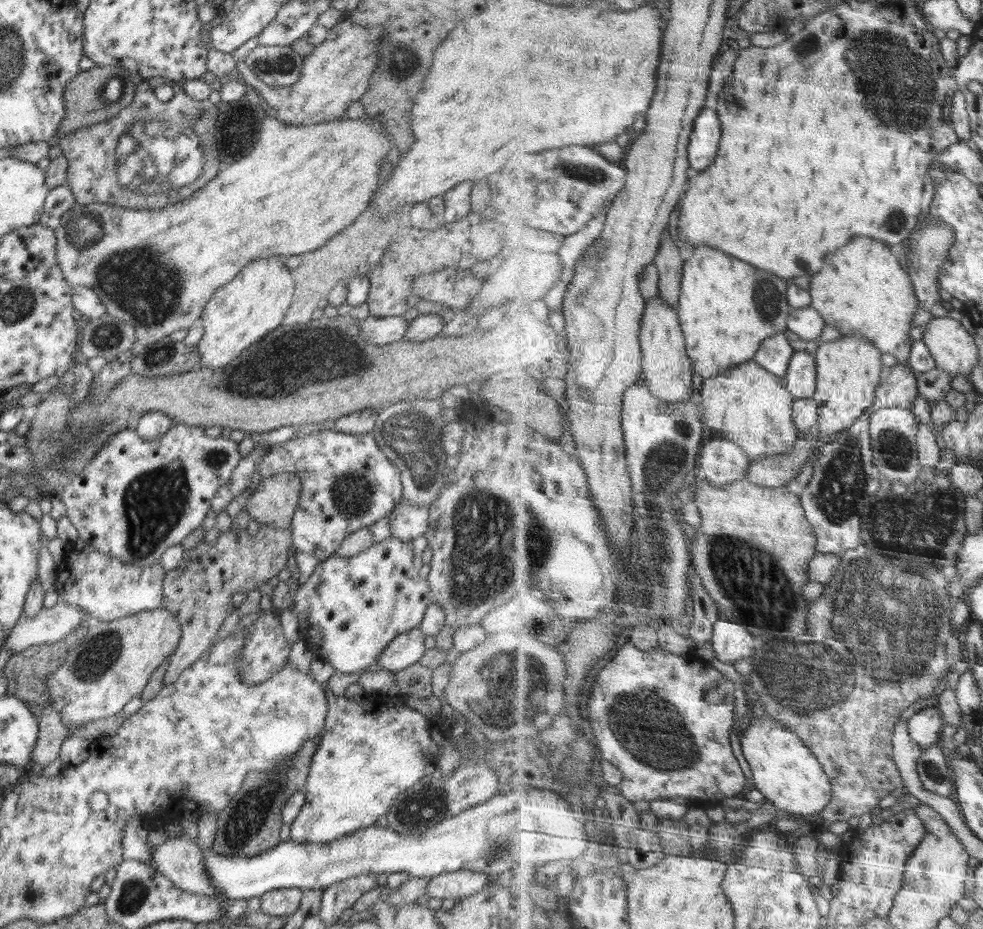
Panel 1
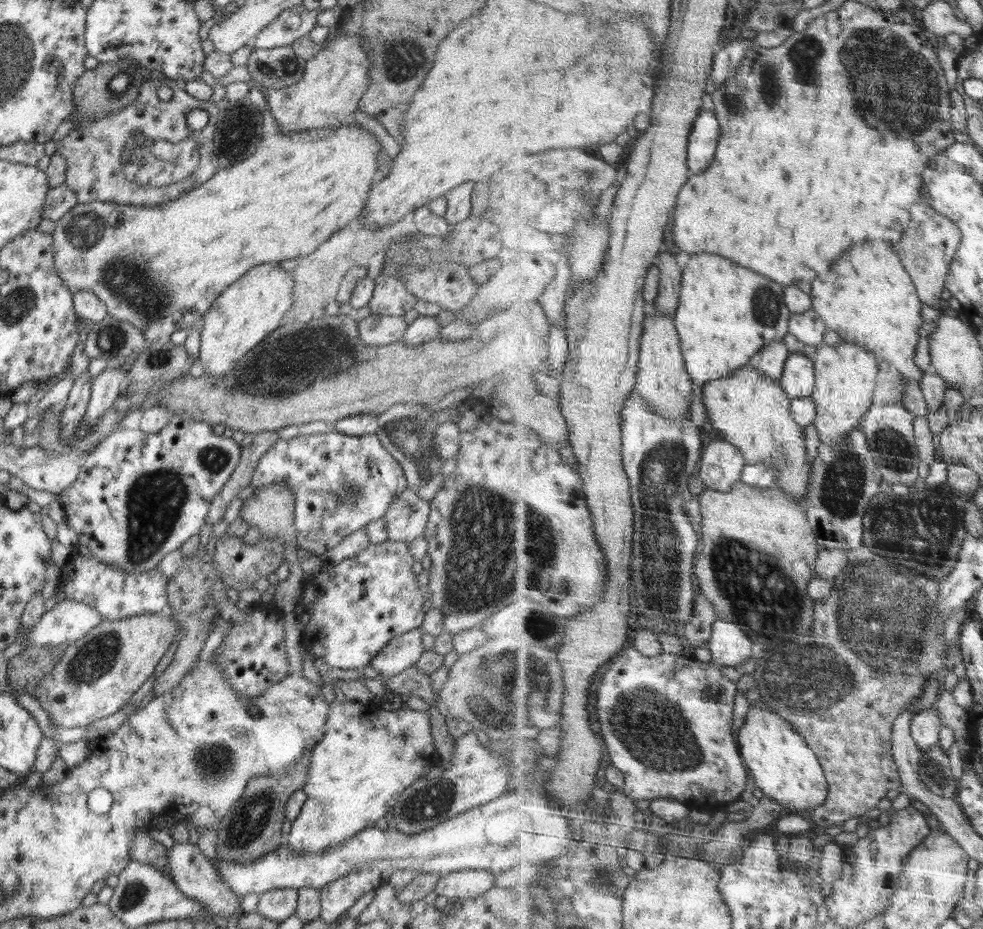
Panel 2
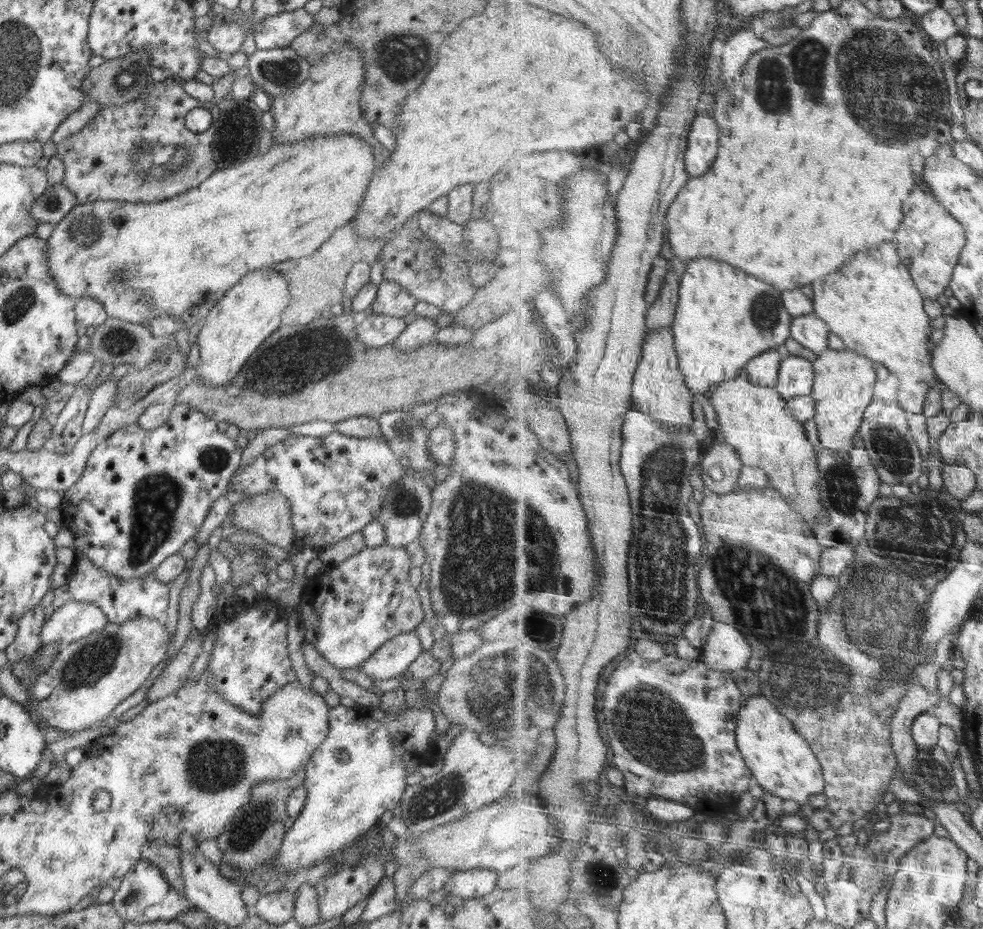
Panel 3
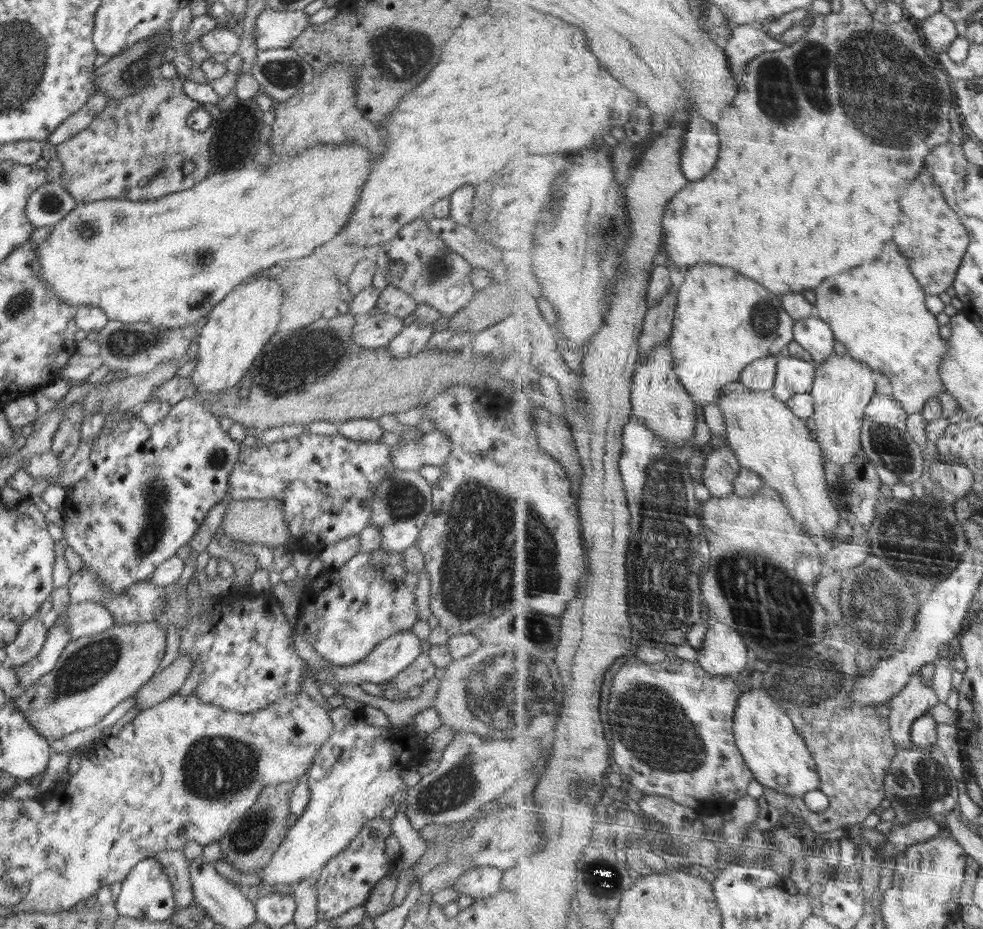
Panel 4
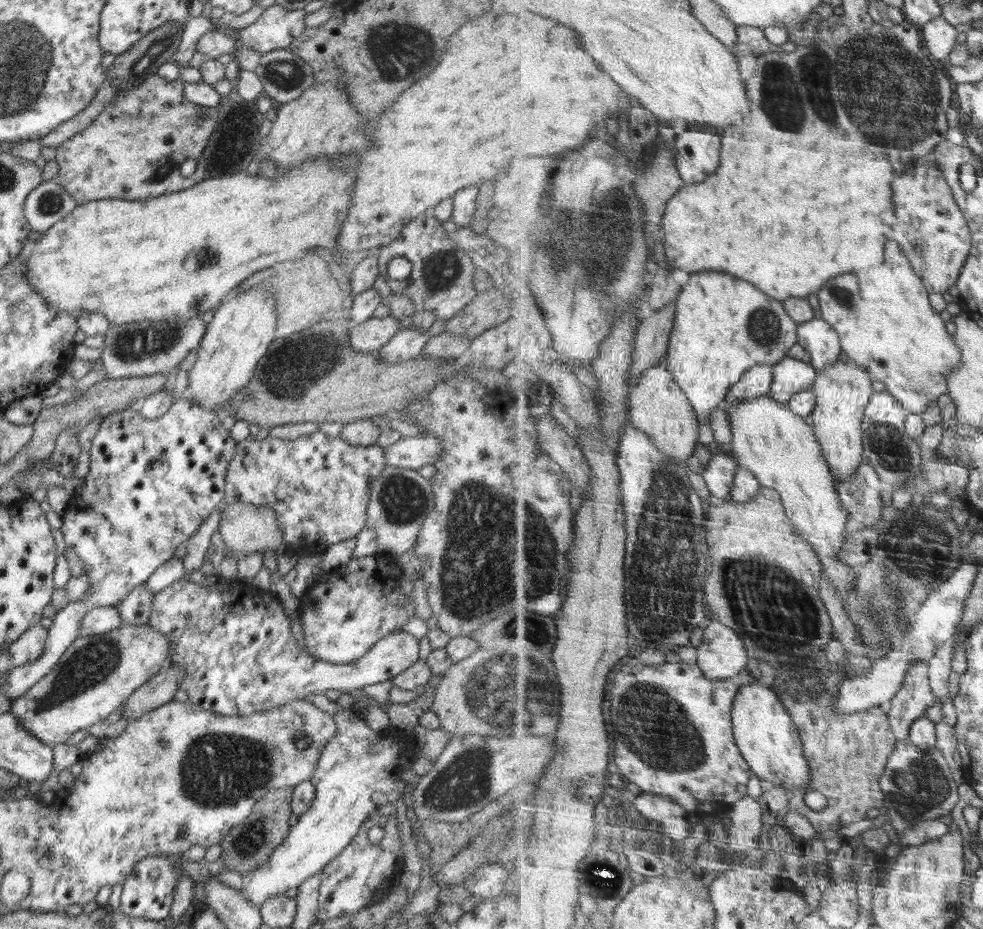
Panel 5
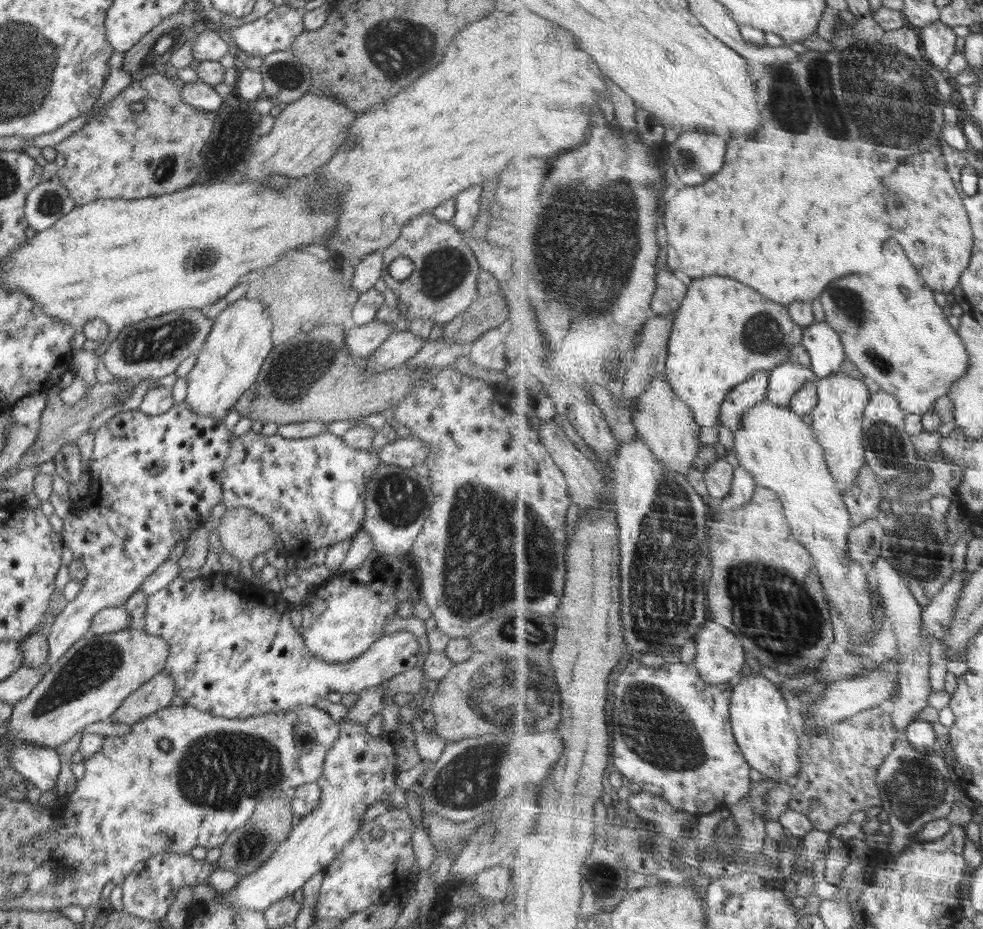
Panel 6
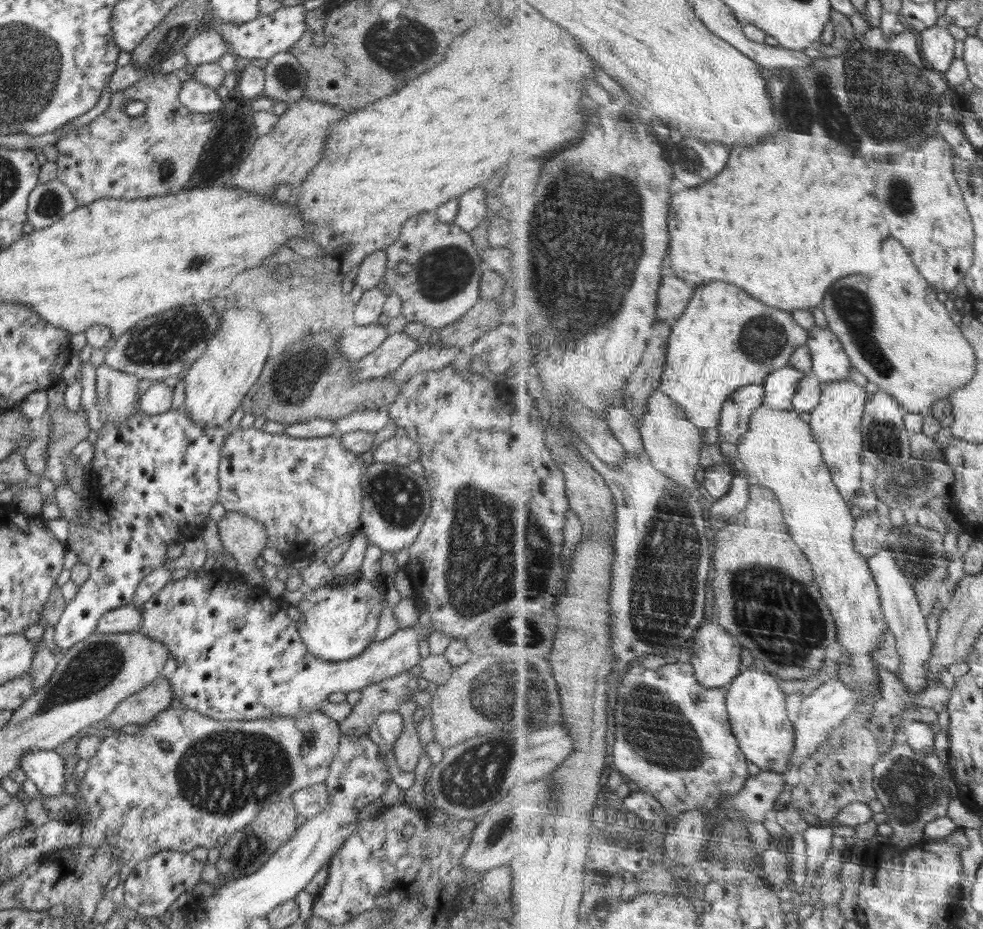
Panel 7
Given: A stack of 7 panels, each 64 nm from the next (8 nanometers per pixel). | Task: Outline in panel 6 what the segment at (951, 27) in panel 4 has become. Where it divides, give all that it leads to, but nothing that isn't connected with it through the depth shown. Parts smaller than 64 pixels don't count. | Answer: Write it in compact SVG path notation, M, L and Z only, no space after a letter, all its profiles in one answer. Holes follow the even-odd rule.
M934 22L933 25L923 29L922 38L930 60L938 68L947 70L958 50L956 48L958 36L953 28L944 22Z

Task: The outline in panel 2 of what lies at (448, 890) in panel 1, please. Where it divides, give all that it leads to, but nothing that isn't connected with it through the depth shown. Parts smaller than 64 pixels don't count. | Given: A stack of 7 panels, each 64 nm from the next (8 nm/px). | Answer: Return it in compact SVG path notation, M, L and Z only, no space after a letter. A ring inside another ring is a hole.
M458 870L440 876L434 891L438 896L470 899L486 894L497 883L497 875L487 870Z

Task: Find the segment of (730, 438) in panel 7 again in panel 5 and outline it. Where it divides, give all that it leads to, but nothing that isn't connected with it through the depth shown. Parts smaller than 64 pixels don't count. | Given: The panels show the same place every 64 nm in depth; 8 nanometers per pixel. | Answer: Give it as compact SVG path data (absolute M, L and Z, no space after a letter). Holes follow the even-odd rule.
M759 365L735 384L728 393L727 399L721 404L721 409L728 413L730 408L742 402L750 402L752 398L762 398L770 395L774 384L775 370L771 365Z

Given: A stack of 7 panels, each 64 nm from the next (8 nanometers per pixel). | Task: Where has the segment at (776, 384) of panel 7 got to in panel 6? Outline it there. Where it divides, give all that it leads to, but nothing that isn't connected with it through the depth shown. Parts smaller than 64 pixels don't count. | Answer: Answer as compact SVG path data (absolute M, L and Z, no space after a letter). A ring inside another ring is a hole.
M789 361L772 371L768 399L778 406L790 407L796 393L806 383L818 379L812 368Z

